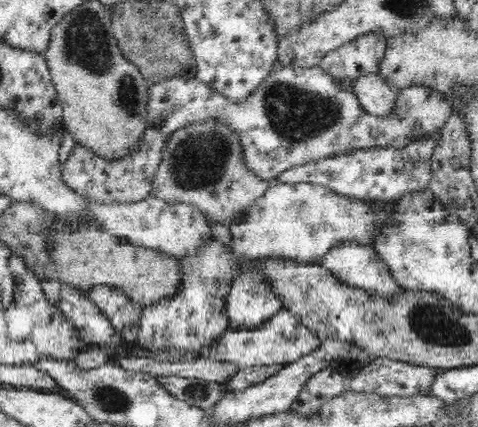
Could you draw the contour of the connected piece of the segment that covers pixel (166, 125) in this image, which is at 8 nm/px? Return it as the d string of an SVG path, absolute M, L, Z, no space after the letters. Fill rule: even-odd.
M319 65L304 68L283 66L280 71L272 72L266 79L263 79L262 83L259 83L241 102L231 100L195 75L191 77L172 76L156 82L150 87L149 127L146 129L142 143L130 157L126 157L122 161L106 161L84 147L75 147L70 151L61 170L61 177L64 183L76 193L81 196L90 196L104 204L114 201L117 203L138 202L150 196L157 167L162 159L162 146L172 131L176 131L186 124L203 122L210 118L222 118L238 132L242 142L242 155L245 156L246 165L250 170L256 172L260 178L274 182L276 177L290 167L318 161L336 154L345 154L355 149L373 147L404 149L404 147L412 145L412 142L429 139L432 135L439 133L452 113L451 100L446 97L446 94L430 86L414 84L397 89L393 106L386 115L374 115L362 106L353 90L342 87L342 82L331 77Z

